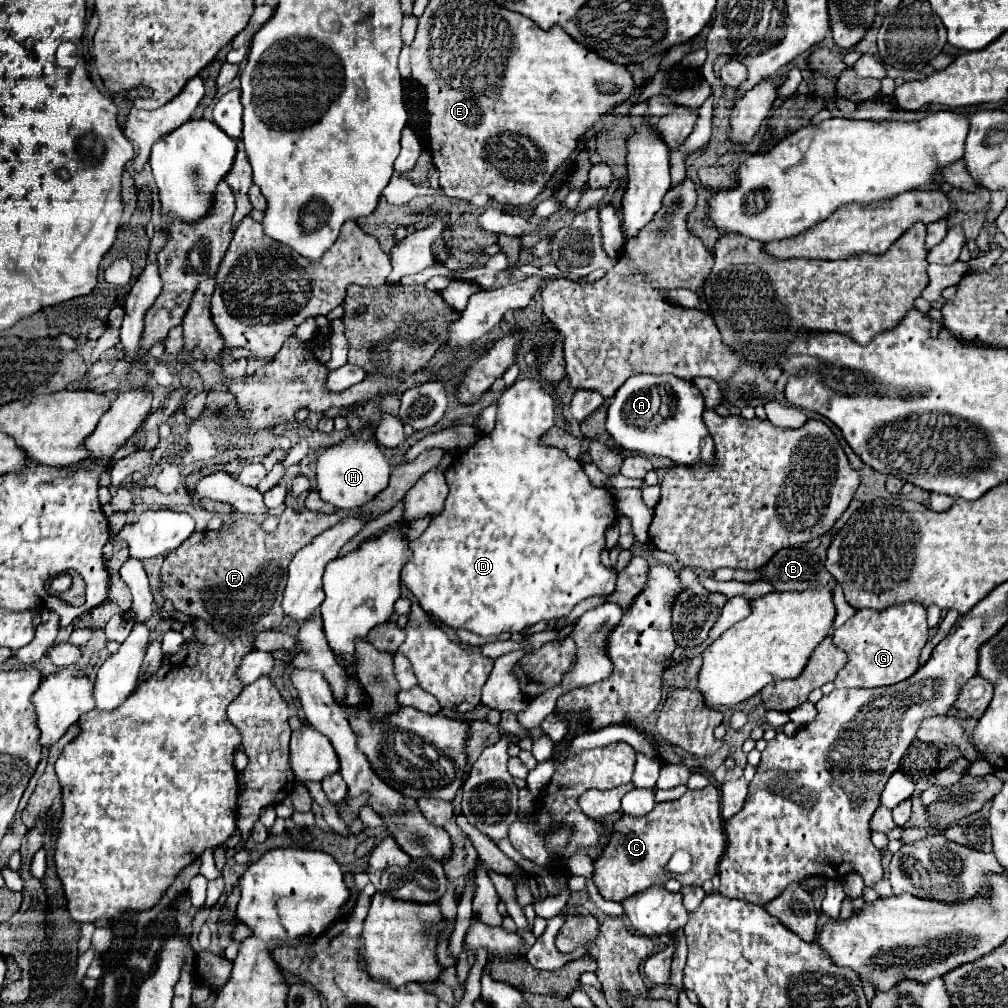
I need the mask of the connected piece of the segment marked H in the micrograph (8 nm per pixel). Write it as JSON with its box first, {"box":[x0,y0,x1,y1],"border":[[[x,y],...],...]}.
{"box":[316,427,390,509],"border":[[[364,427],[358,435],[344,439],[340,445],[326,449],[316,463],[316,489],[322,501],[336,509],[354,509],[372,501],[380,491],[386,489],[390,479],[390,463],[376,445],[374,435],[366,437],[370,427]]]}

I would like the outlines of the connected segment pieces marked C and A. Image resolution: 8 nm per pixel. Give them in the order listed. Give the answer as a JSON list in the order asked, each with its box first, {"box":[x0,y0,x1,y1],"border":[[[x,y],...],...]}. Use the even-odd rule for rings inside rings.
[{"box":[594,785,726,901],"border":[[[708,785],[698,791],[686,791],[680,799],[658,803],[644,817],[624,815],[616,825],[610,843],[602,857],[594,863],[594,881],[600,895],[608,901],[622,901],[652,885],[664,885],[668,879],[678,879],[682,885],[702,885],[718,873],[718,861],[726,849],[722,829],[720,791]],[[684,849],[692,855],[692,869],[684,875],[666,869],[674,851]]]},{"box":[606,373,716,465],"border":[[[662,373],[662,375],[632,375],[610,399],[608,407],[608,421],[606,429],[614,437],[618,445],[624,449],[644,453],[644,455],[660,455],[672,459],[676,465],[696,465],[696,463],[706,463],[714,465],[716,455],[714,455],[714,441],[702,421],[704,413],[704,397],[696,389],[692,381]]]}]

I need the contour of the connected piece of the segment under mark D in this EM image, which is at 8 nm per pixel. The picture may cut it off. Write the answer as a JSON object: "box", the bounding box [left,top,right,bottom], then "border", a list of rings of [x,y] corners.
{"box":[402,379,616,637],"border":[[[518,379],[512,387],[508,387],[502,397],[498,399],[498,415],[496,425],[490,433],[480,433],[478,441],[468,447],[450,469],[446,469],[446,483],[450,487],[444,513],[440,517],[434,517],[428,525],[428,529],[414,541],[410,541],[412,557],[406,561],[402,569],[402,583],[414,593],[420,607],[426,613],[436,615],[442,623],[446,623],[452,629],[466,629],[480,637],[496,637],[500,633],[520,633],[522,629],[538,623],[538,621],[550,621],[550,619],[562,619],[566,617],[574,605],[580,601],[594,597],[594,595],[610,595],[616,587],[616,573],[612,569],[606,569],[600,561],[600,553],[606,547],[604,533],[608,527],[616,523],[616,503],[614,495],[608,487],[594,487],[584,473],[582,465],[576,459],[570,459],[564,451],[550,447],[542,443],[542,437],[546,431],[554,425],[554,399],[546,393],[540,381],[534,379]]]}

